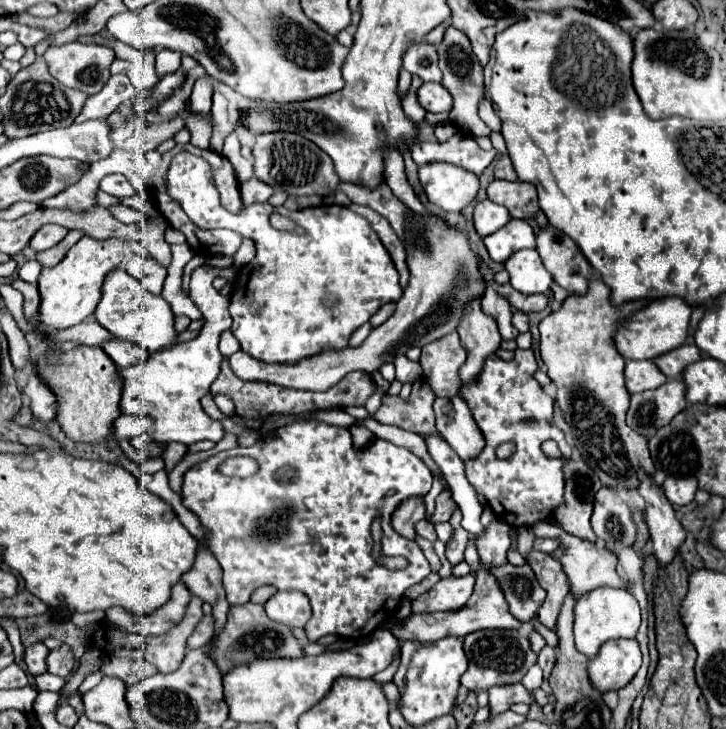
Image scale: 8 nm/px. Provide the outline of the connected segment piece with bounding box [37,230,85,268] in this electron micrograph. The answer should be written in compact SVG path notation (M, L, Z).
M69 230L69 234L57 244L57 246L53 246L53 248L49 248L49 250L43 250L43 252L37 252L37 260L41 262L41 266L55 266L57 262L61 262L63 258L65 258L65 254L67 254L67 250L81 238L81 236L85 236L85 232L83 230Z

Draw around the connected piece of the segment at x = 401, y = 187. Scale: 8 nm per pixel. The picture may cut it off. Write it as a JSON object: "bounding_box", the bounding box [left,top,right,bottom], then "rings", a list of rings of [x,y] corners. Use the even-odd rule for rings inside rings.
{"bounding_box":[385,154,427,216],"rings":[[[389,154],[389,162],[385,162],[385,178],[389,182],[389,188],[393,190],[393,194],[405,202],[415,214],[419,216],[427,216],[427,208],[419,202],[419,198],[415,196],[413,188],[409,186],[405,172],[403,172],[403,158],[401,154]]]}

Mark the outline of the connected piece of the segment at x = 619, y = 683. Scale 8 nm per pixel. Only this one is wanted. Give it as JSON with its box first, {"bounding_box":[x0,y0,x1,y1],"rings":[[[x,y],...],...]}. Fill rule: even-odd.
{"bounding_box":[589,638,641,690],"rings":[[[635,638],[609,640],[589,662],[589,678],[597,690],[619,690],[631,682],[641,666],[641,650]]]}

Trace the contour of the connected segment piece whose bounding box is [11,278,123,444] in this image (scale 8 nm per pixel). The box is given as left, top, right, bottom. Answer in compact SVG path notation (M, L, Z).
M15 278L11 280L11 286L23 294L23 314L27 322L35 326L35 336L45 344L45 350L37 358L31 358L31 364L37 370L39 378L57 396L57 422L61 430L75 442L103 444L105 440L109 440L109 422L113 422L113 418L121 414L117 410L117 398L121 398L123 378L119 374L117 364L99 346L79 344L73 350L61 352L43 336L43 326L39 322L41 296L37 290L37 284L29 284L29 282L23 282L21 278Z

